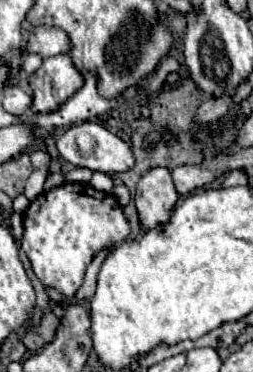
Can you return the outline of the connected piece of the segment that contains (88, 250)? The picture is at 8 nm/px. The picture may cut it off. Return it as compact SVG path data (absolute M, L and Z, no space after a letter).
M64 183L52 191L42 193L26 209L22 249L26 251L26 255L32 263L32 269L36 273L36 277L42 281L42 285L48 285L48 287L60 291L64 297L72 299L84 281L86 267L92 261L94 253L98 253L98 249L114 247L114 245L122 243L128 235L130 235L128 219L126 219L122 207L114 201L114 197L110 197L102 191L96 191L84 183Z

